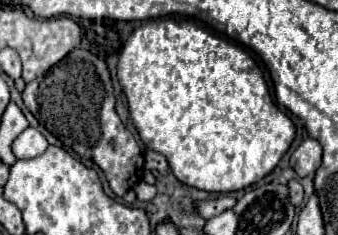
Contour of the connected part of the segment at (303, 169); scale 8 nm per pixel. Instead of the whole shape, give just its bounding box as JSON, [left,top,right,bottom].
[291,138,321,176]

